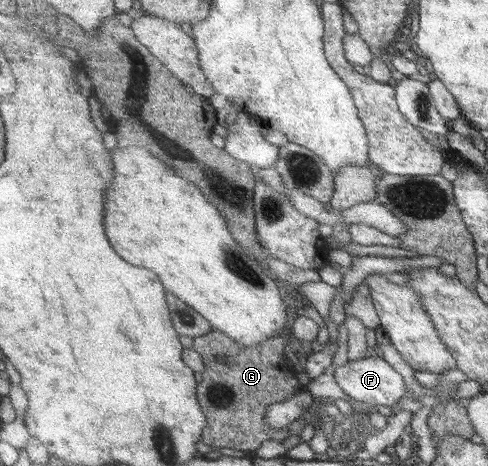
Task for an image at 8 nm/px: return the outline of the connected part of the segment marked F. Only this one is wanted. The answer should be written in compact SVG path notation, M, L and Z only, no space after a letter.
M382 355L350 360L343 367L336 369L335 376L338 386L342 388L345 394L359 402L371 405L377 404L393 407L393 405L398 403L400 397L408 393L404 378Z

